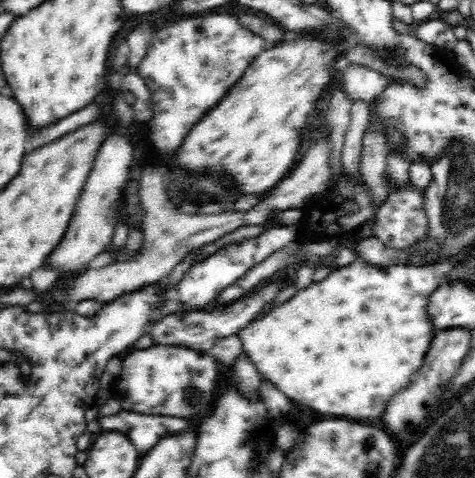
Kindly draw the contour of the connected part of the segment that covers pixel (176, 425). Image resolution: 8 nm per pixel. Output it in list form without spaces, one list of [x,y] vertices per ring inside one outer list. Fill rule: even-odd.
[[[119,411],[117,415],[101,415],[97,413],[97,421],[103,429],[117,429],[127,433],[131,431],[131,441],[137,449],[147,449],[149,445],[155,445],[165,433],[181,431],[187,423],[185,418],[165,417],[160,415],[141,415],[141,413],[129,413]]]

